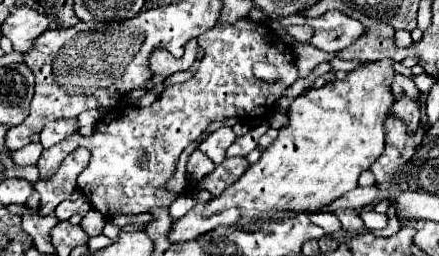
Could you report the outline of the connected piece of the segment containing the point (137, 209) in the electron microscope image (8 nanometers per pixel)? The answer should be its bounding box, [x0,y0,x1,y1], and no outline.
[37,17,297,217]

